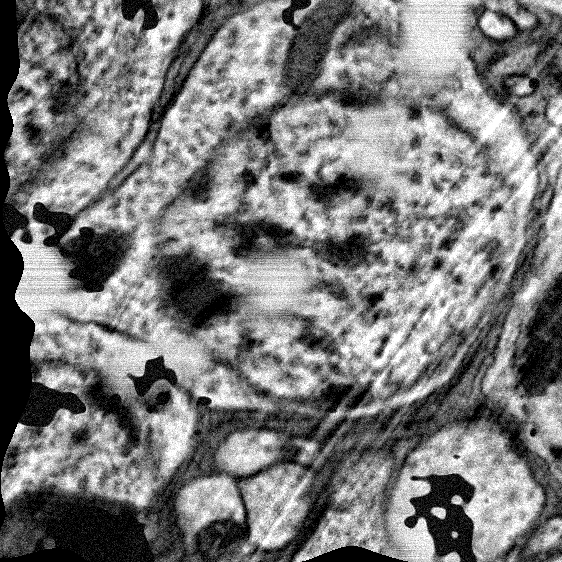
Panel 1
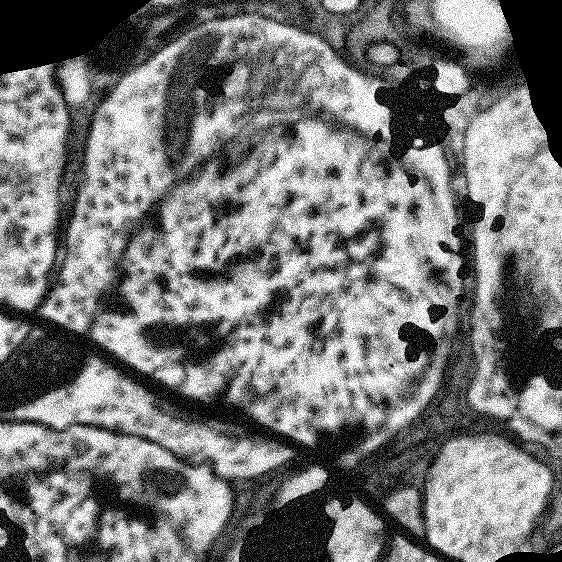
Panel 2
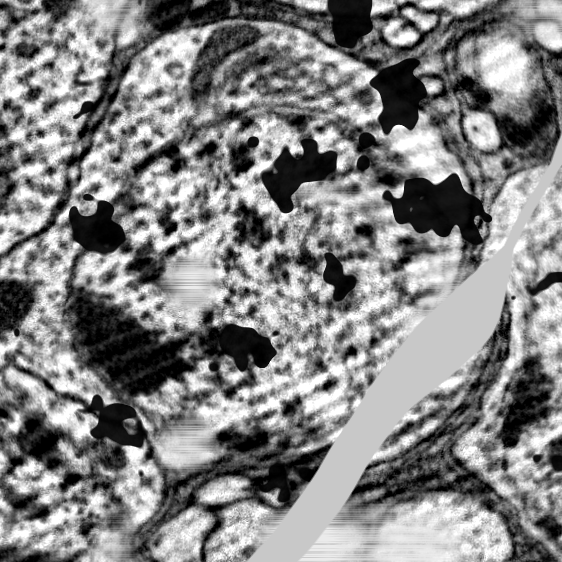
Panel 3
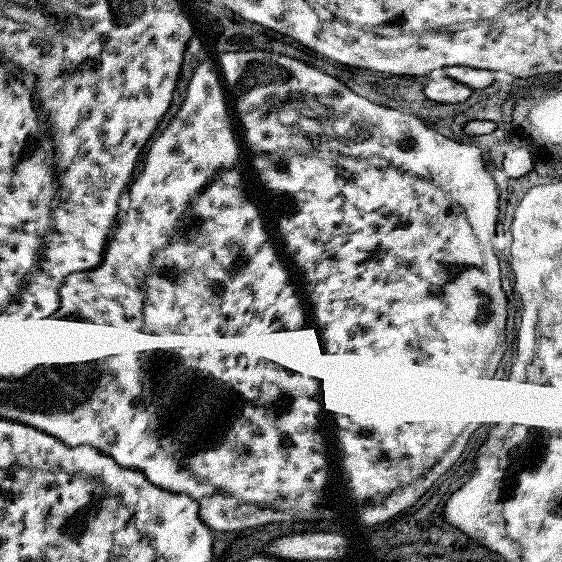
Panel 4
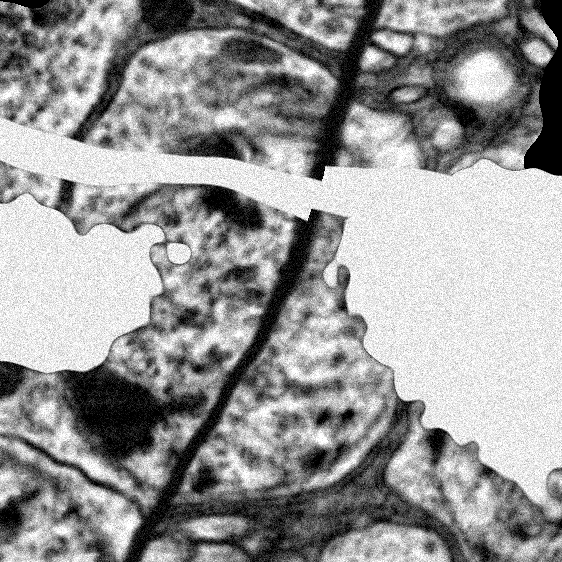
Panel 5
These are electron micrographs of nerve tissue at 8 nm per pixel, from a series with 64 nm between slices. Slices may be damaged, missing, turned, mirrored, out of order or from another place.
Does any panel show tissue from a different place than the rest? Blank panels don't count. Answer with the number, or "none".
none

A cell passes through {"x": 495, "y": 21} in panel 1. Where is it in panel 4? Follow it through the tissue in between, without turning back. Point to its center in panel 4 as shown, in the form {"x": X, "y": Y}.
{"x": 443, "y": 91}

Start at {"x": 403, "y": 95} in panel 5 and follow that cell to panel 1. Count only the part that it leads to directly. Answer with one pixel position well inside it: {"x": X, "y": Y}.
{"x": 519, "y": 86}

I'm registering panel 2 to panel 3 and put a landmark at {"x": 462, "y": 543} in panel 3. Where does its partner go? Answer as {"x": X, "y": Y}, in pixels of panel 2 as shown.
{"x": 499, "y": 486}

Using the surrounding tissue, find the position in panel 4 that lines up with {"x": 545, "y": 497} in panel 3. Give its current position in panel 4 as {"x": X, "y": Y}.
{"x": 554, "y": 558}

